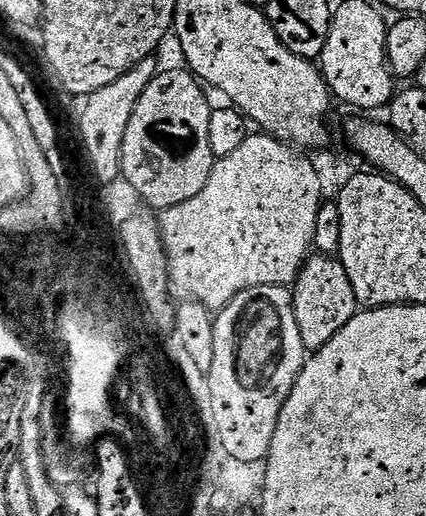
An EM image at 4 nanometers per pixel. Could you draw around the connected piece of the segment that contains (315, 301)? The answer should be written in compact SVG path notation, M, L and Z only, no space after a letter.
M315 254L303 261L291 301L297 330L301 330L301 342L308 353L321 350L321 346L325 346L325 342L345 327L361 308L353 294L353 282L349 282L349 274L345 274L345 266L334 255Z

